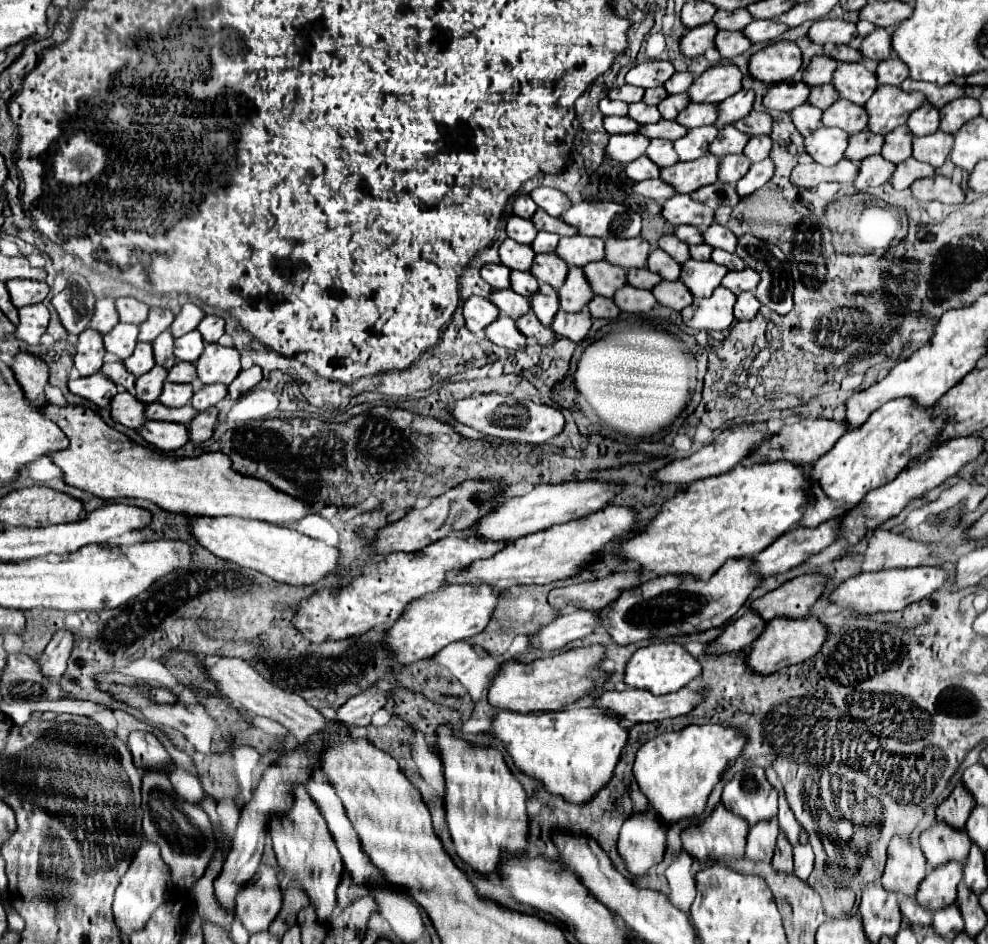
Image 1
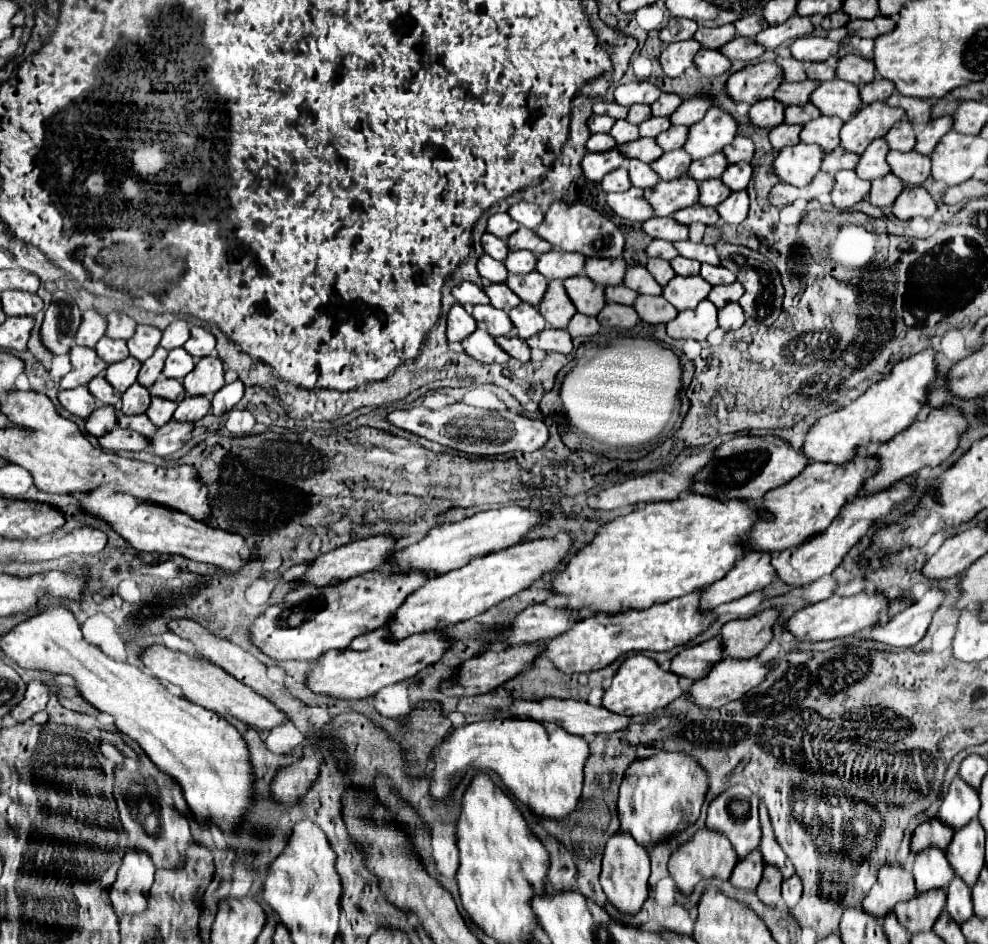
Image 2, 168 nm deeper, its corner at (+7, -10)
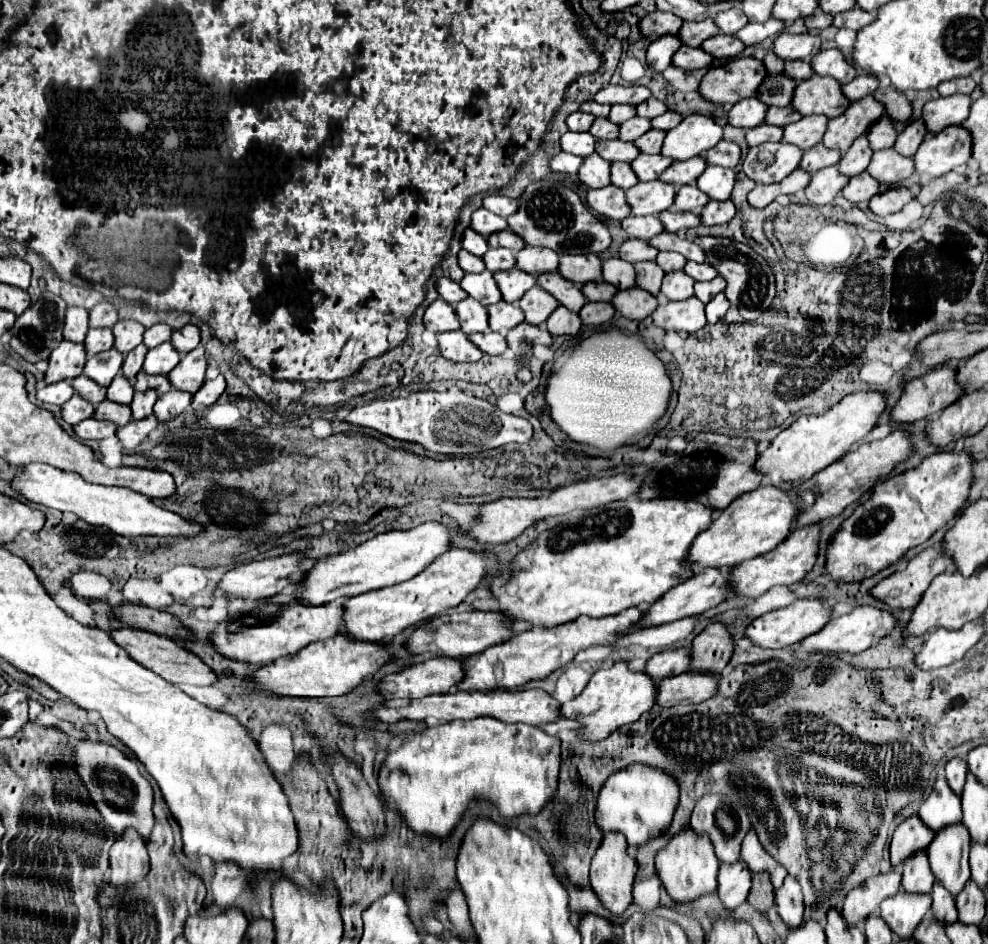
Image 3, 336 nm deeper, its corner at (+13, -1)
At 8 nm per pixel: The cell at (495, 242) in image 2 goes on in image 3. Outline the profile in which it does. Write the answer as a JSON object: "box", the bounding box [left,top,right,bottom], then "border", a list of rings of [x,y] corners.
{"box":[462,229,488,255],"border":[[[466,229],[464,231],[464,239],[462,239],[462,247],[466,249],[466,251],[470,251],[470,253],[474,253],[474,255],[484,255],[486,251],[488,251],[488,239],[484,237],[484,235],[480,235],[478,231],[474,231],[474,229]]]}

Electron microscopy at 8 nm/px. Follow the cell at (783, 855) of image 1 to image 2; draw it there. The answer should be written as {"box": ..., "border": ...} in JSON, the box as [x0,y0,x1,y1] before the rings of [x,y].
{"box":[756,868,782,906],"border":[[[764,868],[764,876],[756,888],[760,902],[766,906],[778,906],[782,898],[780,884],[782,884],[782,874],[778,872],[778,868]]]}

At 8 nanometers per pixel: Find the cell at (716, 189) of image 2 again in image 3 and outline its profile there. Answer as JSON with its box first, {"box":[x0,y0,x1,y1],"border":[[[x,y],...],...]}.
{"box":[674,185,710,213],"border":[[[682,185],[676,193],[676,201],[674,201],[674,209],[678,211],[692,211],[692,213],[700,213],[700,209],[710,201],[710,197],[700,191],[696,185]]]}

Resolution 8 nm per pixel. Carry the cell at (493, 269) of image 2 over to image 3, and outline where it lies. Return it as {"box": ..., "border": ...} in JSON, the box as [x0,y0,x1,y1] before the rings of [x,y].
{"box":[458,249,486,273],"border":[[[462,249],[462,251],[458,253],[458,263],[460,263],[460,267],[464,269],[464,273],[482,273],[482,271],[486,269],[484,259],[478,257],[478,255],[472,255],[472,253],[466,251],[466,249]]]}

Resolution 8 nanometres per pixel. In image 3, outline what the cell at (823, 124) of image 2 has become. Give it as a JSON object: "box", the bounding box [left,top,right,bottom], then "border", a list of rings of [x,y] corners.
{"box":[784,115,828,149],"border":[[[808,115],[802,117],[796,123],[790,123],[784,127],[784,141],[800,147],[800,149],[810,149],[818,145],[826,133],[828,117],[826,115]]]}

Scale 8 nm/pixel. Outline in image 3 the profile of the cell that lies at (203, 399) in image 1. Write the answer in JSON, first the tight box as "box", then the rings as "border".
{"box":[154,389,192,421],"border":[[[172,389],[168,393],[164,393],[154,407],[154,415],[160,421],[170,421],[174,417],[178,417],[180,413],[186,411],[186,407],[192,403],[192,393],[180,391],[180,389]]]}

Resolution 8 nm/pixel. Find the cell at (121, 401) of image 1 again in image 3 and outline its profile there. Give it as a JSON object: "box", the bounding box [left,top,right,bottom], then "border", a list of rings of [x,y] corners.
{"box":[62,395,94,425],"border":[[[74,395],[68,403],[62,405],[62,417],[70,425],[78,425],[84,419],[90,419],[94,415],[94,405],[82,399],[80,395]]]}

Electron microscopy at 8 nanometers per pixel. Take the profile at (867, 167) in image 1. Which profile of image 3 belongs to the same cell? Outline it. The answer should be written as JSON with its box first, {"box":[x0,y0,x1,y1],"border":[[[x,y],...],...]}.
{"box":[806,167,850,205],"border":[[[836,167],[820,169],[812,175],[812,181],[806,189],[806,197],[812,205],[826,205],[832,203],[834,197],[848,185],[850,177],[842,175]]]}

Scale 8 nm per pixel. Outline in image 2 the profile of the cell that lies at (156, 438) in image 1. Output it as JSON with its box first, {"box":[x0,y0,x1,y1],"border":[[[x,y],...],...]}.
{"box":[98,428,150,452],"border":[[[114,428],[114,430],[106,432],[106,436],[98,438],[98,444],[102,450],[108,450],[108,452],[120,452],[120,450],[140,452],[150,446],[148,438],[140,436],[138,432],[124,430],[124,428]]]}

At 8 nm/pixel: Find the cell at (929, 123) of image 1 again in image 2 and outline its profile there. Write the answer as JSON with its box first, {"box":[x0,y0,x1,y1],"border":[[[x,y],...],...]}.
{"box":[884,118,916,152],"border":[[[906,118],[900,120],[898,124],[894,124],[884,138],[888,142],[888,148],[898,150],[898,152],[910,152],[914,148],[914,144],[916,144],[914,128]]]}

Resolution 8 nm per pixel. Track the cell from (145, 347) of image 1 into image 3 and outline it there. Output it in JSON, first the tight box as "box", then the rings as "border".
{"box":[84,349,124,385],"border":[[[116,349],[110,351],[102,351],[100,355],[88,357],[88,363],[84,367],[84,375],[88,375],[90,379],[94,379],[100,385],[110,385],[112,379],[120,373],[120,367],[124,363],[124,355]]]}

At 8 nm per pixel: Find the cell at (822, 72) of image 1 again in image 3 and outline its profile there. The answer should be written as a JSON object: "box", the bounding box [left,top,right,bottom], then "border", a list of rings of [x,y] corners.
{"box":[758,75,796,107],"border":[[[768,75],[758,87],[758,99],[768,105],[786,107],[792,103],[796,81],[786,75]]]}

